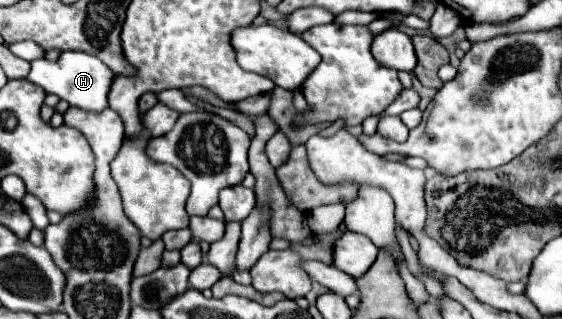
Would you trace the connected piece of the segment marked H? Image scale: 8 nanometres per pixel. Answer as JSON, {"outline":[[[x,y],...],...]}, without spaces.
{"outline":[[[63,51],[59,59],[53,63],[45,59],[31,61],[31,71],[27,75],[27,81],[43,87],[47,93],[57,95],[59,99],[65,99],[73,107],[79,107],[89,113],[101,113],[109,107],[107,95],[115,81],[115,73],[93,55],[87,55],[83,51]]]}

